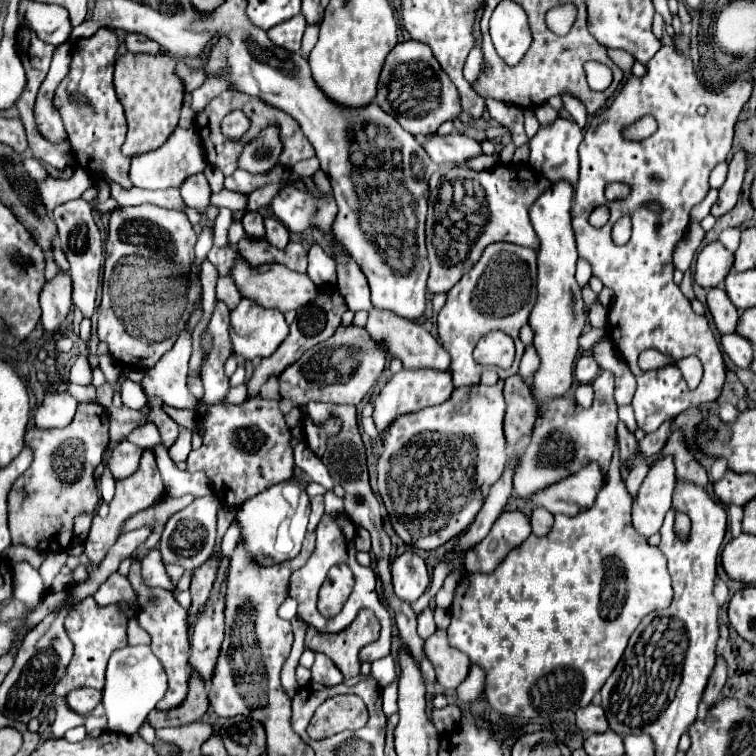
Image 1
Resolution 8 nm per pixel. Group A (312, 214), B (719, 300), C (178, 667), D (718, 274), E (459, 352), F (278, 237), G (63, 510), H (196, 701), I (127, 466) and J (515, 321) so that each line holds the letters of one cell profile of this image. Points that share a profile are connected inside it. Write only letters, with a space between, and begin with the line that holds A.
A
B
C
D
E J
F
G
H
I

